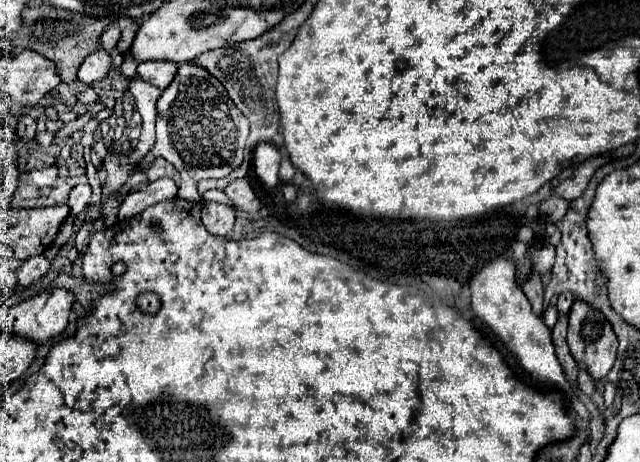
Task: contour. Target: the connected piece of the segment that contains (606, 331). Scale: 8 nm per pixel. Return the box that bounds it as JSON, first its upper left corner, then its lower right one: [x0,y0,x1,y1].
[568,300,618,382]

